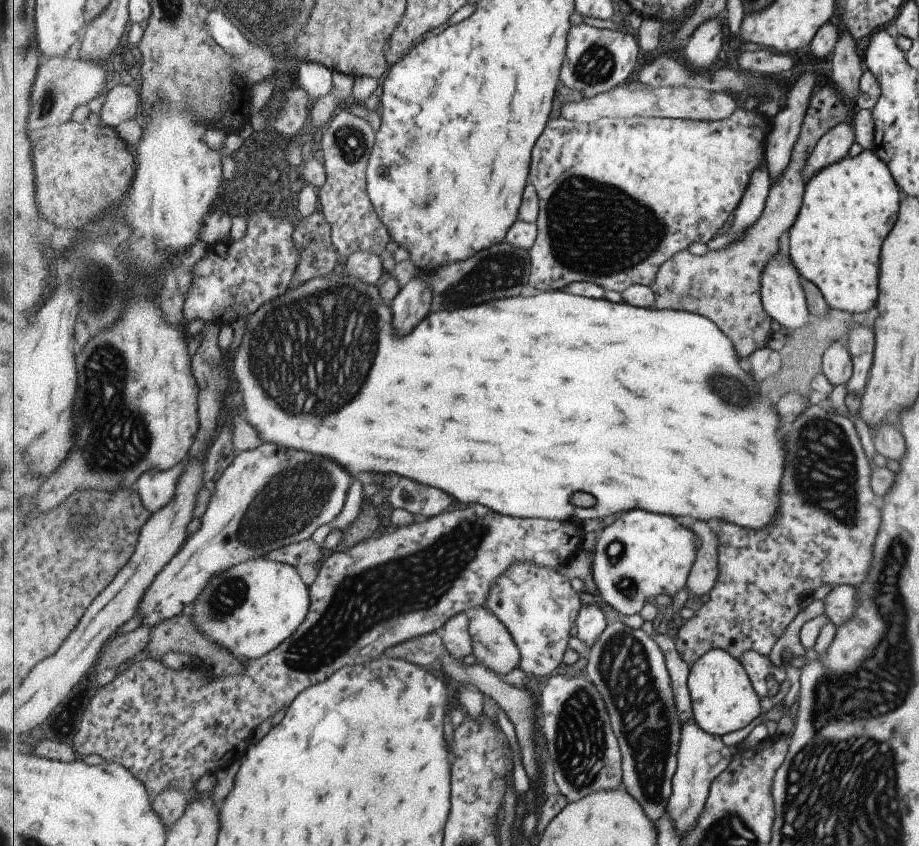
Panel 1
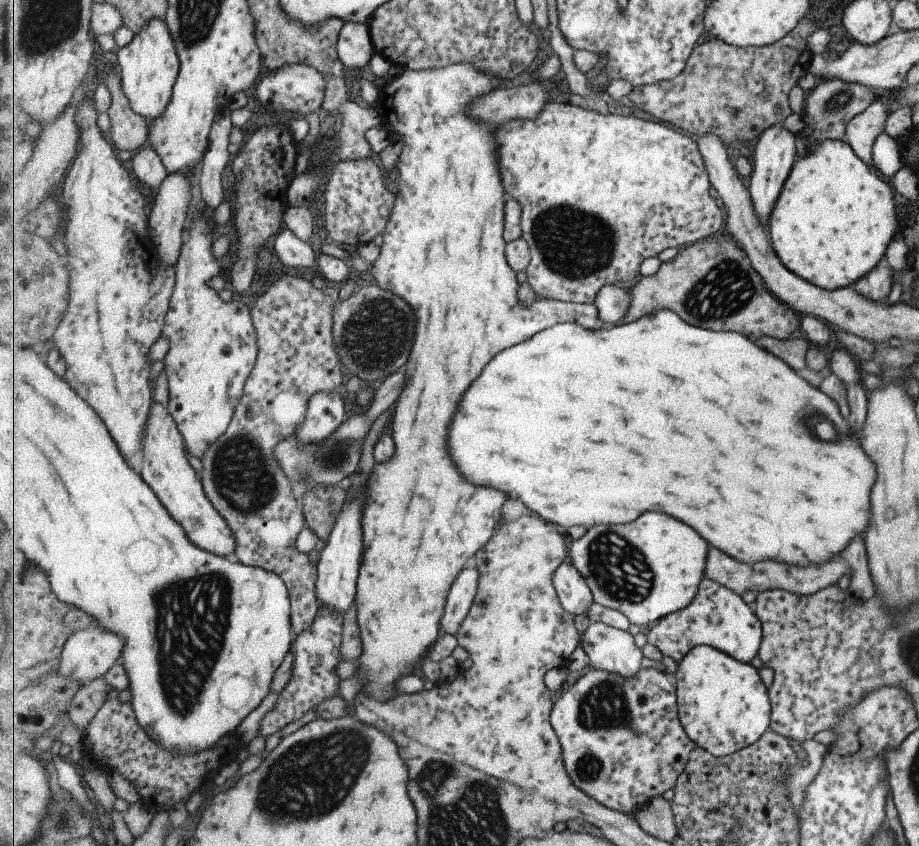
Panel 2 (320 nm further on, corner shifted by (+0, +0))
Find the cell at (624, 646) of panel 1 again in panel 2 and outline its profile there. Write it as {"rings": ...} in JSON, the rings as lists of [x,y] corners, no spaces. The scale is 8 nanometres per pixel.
{"rings":[[[594,621],[582,633],[581,645],[589,655],[591,668],[605,669],[624,677],[634,677],[642,670],[643,650],[635,644],[633,634],[626,630],[615,628],[601,621]]]}

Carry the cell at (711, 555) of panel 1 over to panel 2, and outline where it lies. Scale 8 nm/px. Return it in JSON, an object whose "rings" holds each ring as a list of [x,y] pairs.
{"rings":[[[711,548],[708,556],[705,578],[719,581],[722,585],[725,585],[727,588],[733,590],[733,592],[739,593],[740,595],[749,592],[749,590],[753,594],[759,595],[763,591],[779,589],[801,596],[813,594],[819,589],[837,583],[841,574],[844,575],[846,572],[845,562],[839,562],[837,559],[835,559],[833,564],[829,562],[817,565],[815,568],[813,568],[813,566],[809,566],[809,568],[791,568],[791,566],[773,564],[773,562],[763,562],[763,564],[743,564],[743,562],[731,558],[729,554],[725,554],[725,552],[717,550],[717,548]]]}

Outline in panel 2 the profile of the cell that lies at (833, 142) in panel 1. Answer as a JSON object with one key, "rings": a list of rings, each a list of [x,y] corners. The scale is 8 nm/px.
{"rings":[[[873,101],[863,112],[855,115],[846,124],[845,142],[859,160],[866,164],[870,160],[870,152],[876,136],[884,132],[884,122],[888,114],[880,101]]]}

